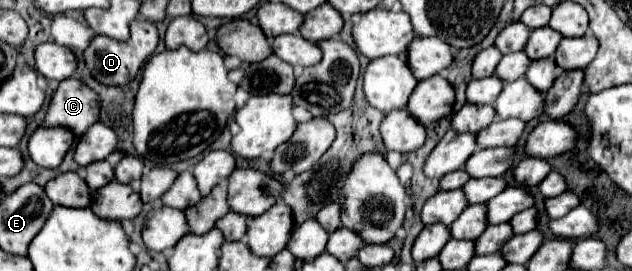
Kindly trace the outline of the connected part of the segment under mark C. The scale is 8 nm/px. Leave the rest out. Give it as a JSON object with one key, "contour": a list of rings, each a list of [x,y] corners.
{"contour":[[[63,80],[49,104],[45,126],[63,126],[81,136],[95,122],[99,122],[99,96],[81,80]]]}

